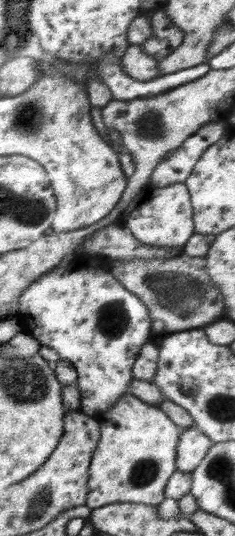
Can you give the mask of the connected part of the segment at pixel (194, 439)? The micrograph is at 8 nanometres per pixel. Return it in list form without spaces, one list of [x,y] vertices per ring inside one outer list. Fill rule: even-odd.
[[[196,426],[184,428],[176,447],[176,468],[180,472],[192,472],[213,447],[213,442]]]

